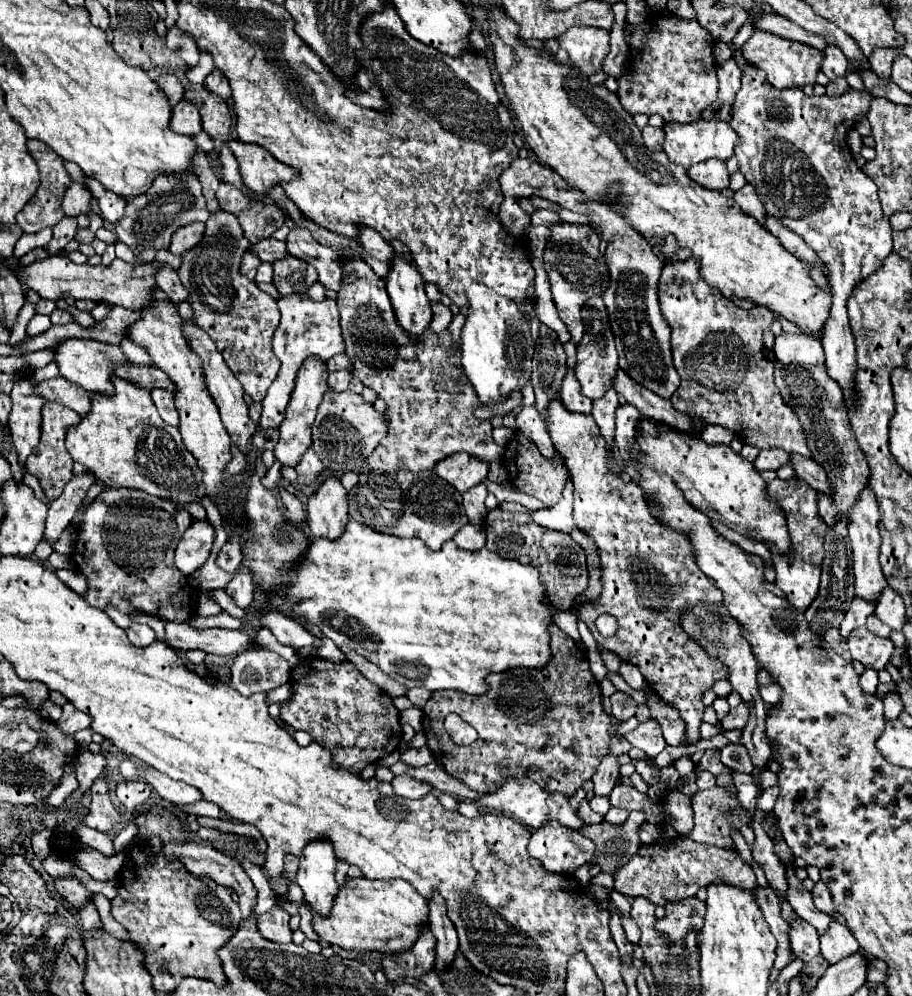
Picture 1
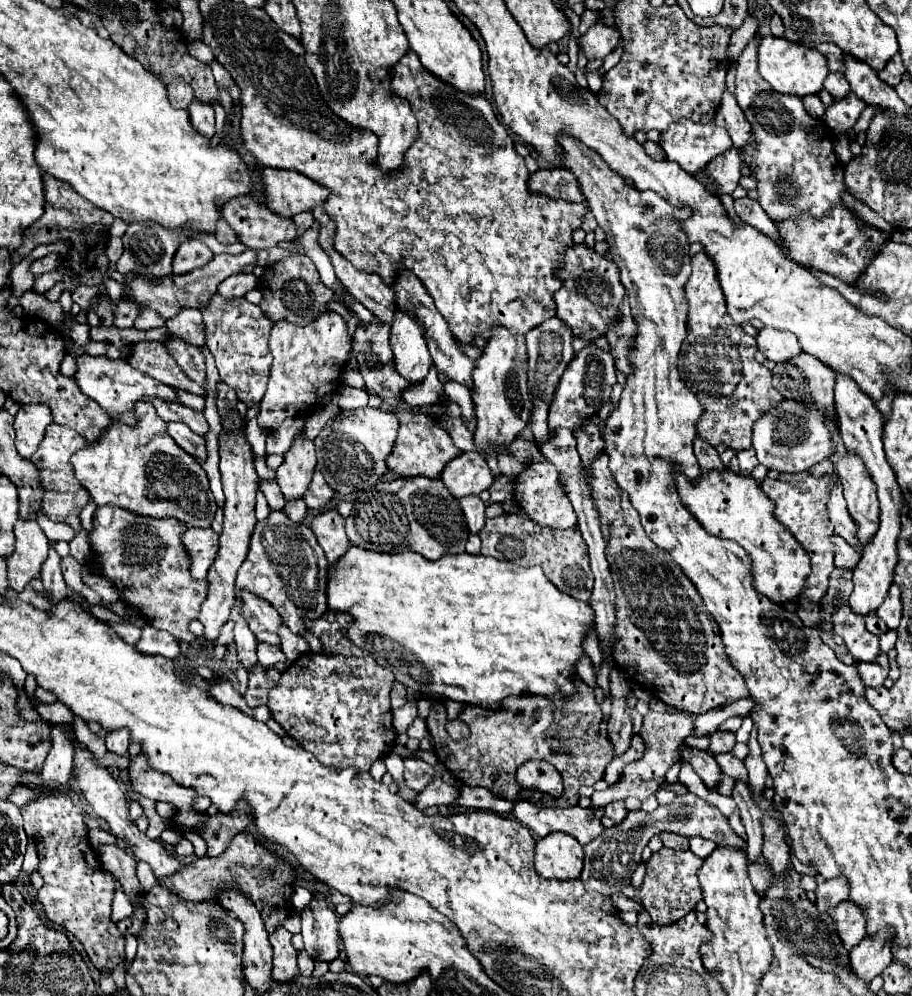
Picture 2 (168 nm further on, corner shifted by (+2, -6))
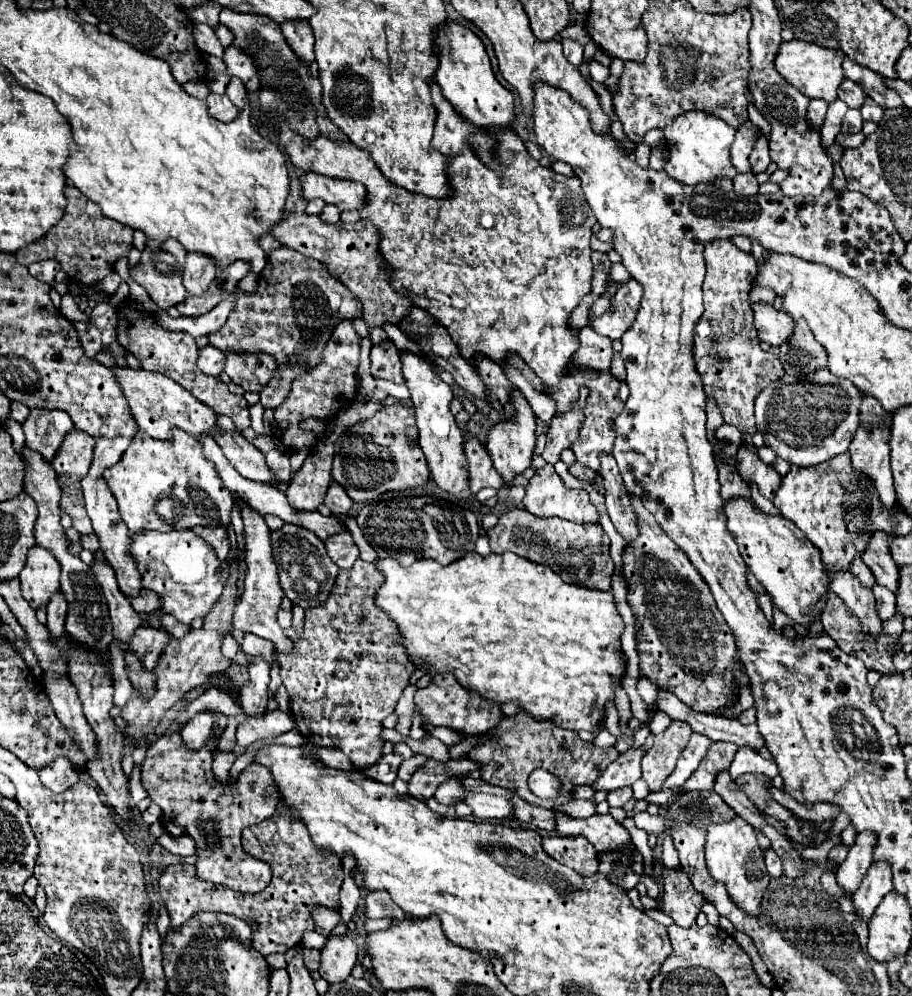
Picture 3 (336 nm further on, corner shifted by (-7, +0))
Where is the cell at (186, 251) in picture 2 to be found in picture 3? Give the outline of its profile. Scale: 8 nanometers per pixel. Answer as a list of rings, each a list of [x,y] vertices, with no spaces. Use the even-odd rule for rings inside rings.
[[[194,251],[186,253],[186,265],[182,277],[188,295],[202,295],[216,275],[218,275],[218,265],[210,255]]]

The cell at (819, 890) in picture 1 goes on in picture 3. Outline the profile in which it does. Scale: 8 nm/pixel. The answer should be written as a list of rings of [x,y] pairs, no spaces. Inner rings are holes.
[[[866,831],[866,835],[856,837],[856,843],[850,847],[848,857],[838,865],[836,881],[848,895],[858,891],[862,879],[866,877],[866,873],[872,865],[870,847],[874,847],[874,837],[870,835],[870,831]]]

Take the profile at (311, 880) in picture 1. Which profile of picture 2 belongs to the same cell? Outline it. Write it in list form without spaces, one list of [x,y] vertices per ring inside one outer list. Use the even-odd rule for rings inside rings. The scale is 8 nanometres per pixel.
[[[313,897],[309,909],[301,913],[305,951],[315,961],[331,963],[341,955],[341,939],[337,933],[337,915],[329,909],[325,897]]]

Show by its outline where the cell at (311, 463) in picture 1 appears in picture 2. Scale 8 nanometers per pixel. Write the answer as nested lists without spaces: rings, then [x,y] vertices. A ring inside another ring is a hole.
[[[315,471],[313,481],[305,493],[305,503],[309,509],[325,509],[333,499],[335,499],[335,491],[329,489],[327,481],[321,477],[321,473]]]

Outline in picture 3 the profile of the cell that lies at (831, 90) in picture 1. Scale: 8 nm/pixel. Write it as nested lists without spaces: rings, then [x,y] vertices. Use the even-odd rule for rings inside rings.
[[[866,97],[866,101],[860,107],[860,115],[864,121],[876,121],[878,123],[882,119],[882,113],[884,113],[884,109],[878,107],[870,97]]]

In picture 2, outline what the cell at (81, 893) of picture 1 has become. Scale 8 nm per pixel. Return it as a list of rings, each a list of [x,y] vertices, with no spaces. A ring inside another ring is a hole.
[[[49,793],[29,802],[33,805],[23,805],[21,815],[23,829],[37,847],[37,871],[43,877],[37,899],[49,921],[77,937],[91,963],[103,975],[111,975],[125,959],[125,935],[117,929],[117,923],[111,921],[115,877],[95,859],[97,853],[89,843],[85,815],[67,793]]]

